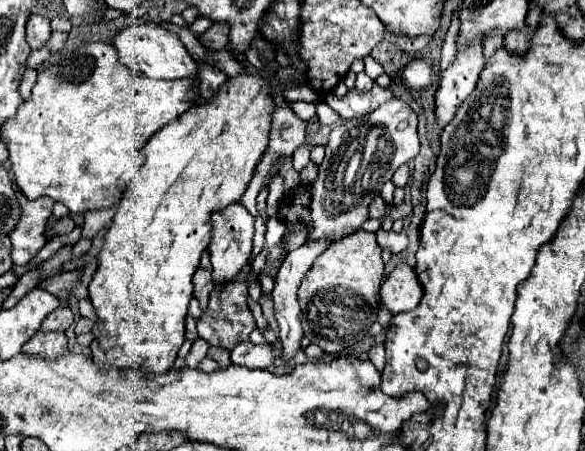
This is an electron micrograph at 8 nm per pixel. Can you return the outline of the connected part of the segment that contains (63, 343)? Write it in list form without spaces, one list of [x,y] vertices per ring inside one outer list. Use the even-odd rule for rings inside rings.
[[[39,331],[23,345],[23,353],[39,357],[59,357],[67,351],[67,337],[59,331]]]

